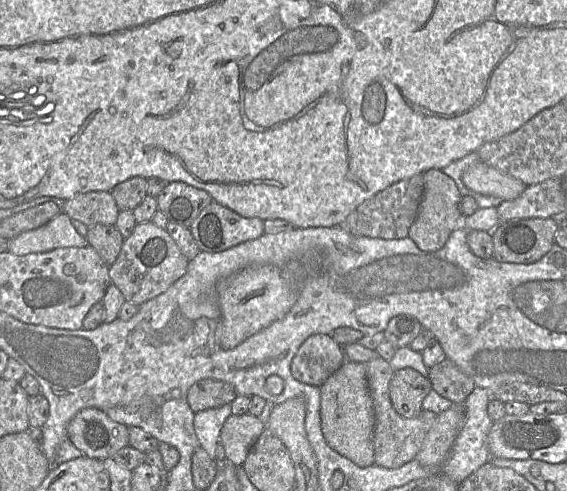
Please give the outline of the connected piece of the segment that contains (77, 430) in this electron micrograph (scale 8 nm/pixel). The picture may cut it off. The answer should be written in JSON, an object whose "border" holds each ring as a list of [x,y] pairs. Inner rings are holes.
{"border":[[[97,408],[79,411],[68,424],[67,438],[86,457],[97,460],[112,458],[117,451],[129,446],[128,427],[114,422]]]}

